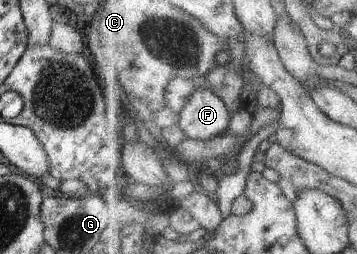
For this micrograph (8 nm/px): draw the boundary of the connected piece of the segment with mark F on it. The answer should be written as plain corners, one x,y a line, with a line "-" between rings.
208,88
198,90
180,113
180,124
189,138
209,140
231,129
233,115
228,104

